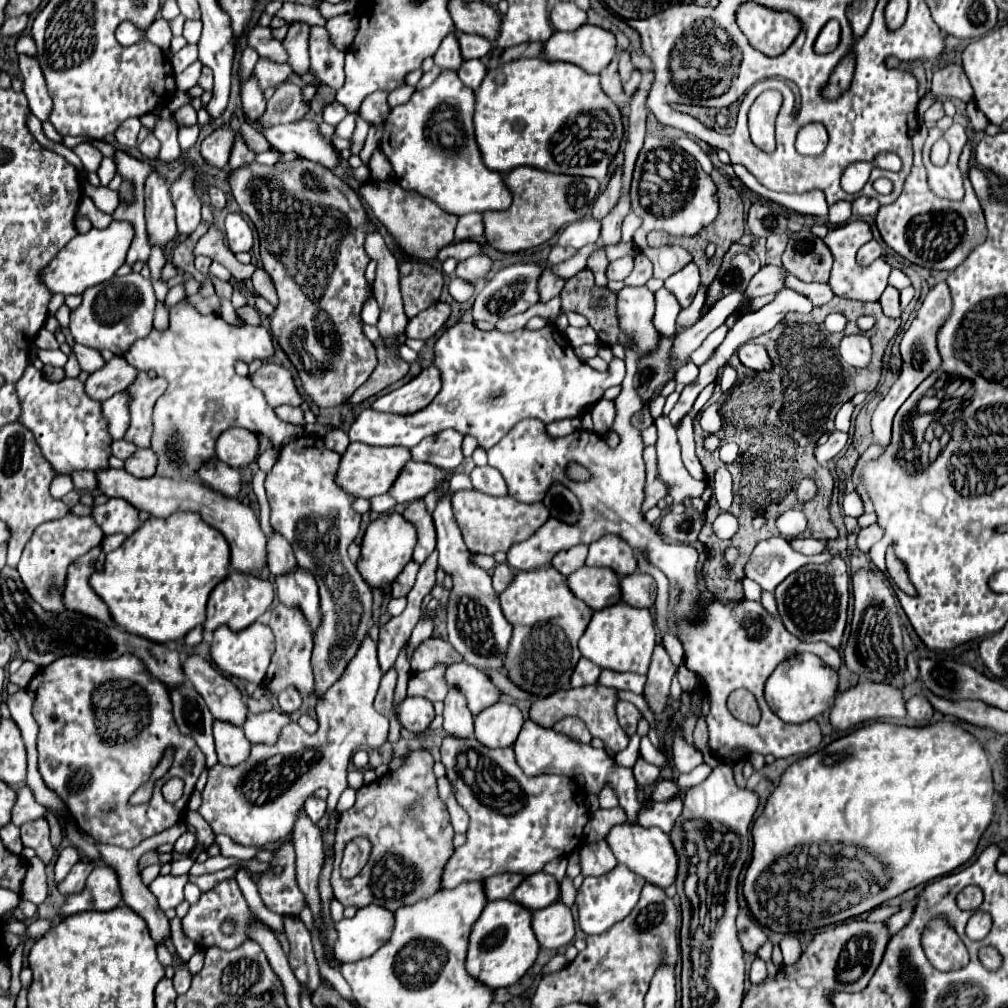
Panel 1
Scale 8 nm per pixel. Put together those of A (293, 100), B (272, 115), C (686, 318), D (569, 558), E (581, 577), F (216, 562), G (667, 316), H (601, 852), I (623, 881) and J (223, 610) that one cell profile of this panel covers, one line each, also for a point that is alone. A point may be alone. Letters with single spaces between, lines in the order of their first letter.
A B
C
D
E
F
G
H
I
J

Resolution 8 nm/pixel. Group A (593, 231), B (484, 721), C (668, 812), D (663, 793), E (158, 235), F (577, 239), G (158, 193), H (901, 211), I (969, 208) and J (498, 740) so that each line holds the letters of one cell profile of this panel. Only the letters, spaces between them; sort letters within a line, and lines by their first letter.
A F
B J
C
D
E G
H I

